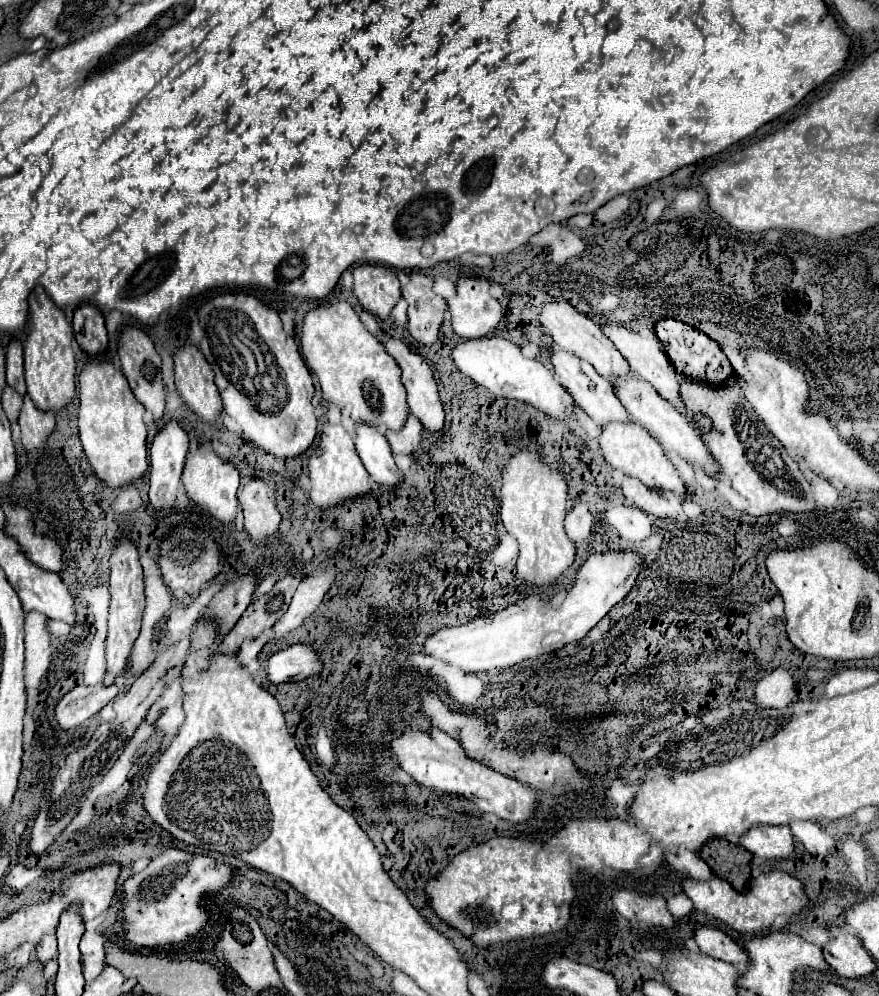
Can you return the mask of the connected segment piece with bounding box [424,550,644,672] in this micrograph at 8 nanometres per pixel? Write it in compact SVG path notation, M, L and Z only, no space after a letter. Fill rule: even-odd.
M608 550L604 554L590 552L578 568L576 580L566 588L564 600L554 604L546 594L526 596L524 600L488 616L476 618L458 628L442 628L432 634L424 644L424 654L434 656L446 664L460 666L464 672L500 670L520 664L522 660L538 658L540 654L554 652L568 642L584 638L632 588L642 566L642 556L634 550Z

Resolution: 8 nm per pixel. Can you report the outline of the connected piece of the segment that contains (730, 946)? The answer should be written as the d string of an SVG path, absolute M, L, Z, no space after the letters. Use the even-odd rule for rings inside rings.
M706 926L698 928L698 930L694 930L692 938L698 944L698 948L708 956L716 956L730 964L746 964L748 962L748 956L742 950L742 946L718 928L706 928Z

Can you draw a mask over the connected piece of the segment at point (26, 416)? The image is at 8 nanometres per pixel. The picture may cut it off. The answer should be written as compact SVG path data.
M24 396L24 404L18 416L18 424L22 430L22 444L26 450L34 450L36 446L44 446L46 436L54 430L54 414L40 412L30 396Z

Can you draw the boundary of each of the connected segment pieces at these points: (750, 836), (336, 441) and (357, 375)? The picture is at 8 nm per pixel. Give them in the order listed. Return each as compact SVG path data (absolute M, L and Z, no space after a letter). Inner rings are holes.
M752 826L740 836L740 846L760 858L788 858L794 852L794 838L788 826Z
M334 424L322 426L320 444L308 458L308 468L310 468L310 482L312 482L310 498L318 508L330 508L332 504L362 496L372 490L368 472L362 466L362 460L354 448L354 438L342 426L334 426Z
M348 302L320 306L306 312L300 350L308 368L318 376L324 398L348 410L354 422L366 420L376 428L400 430L408 418L406 392L400 384L400 368L384 352L384 346L362 326Z

